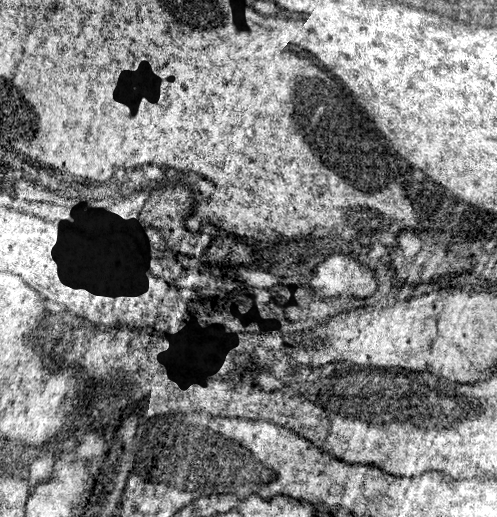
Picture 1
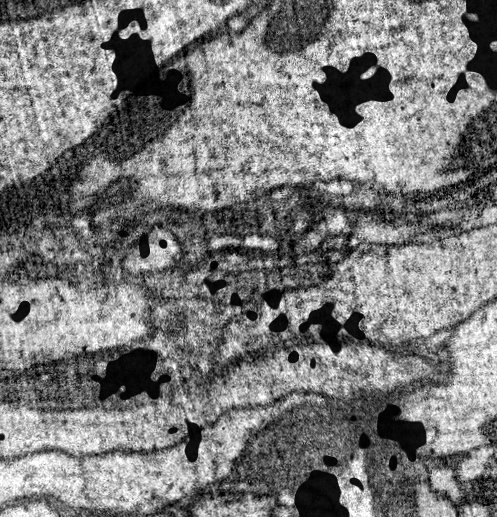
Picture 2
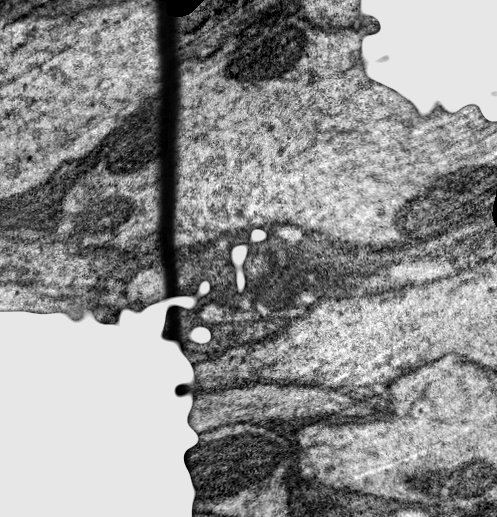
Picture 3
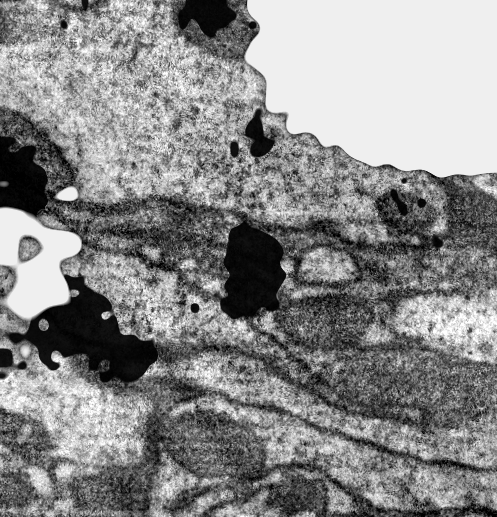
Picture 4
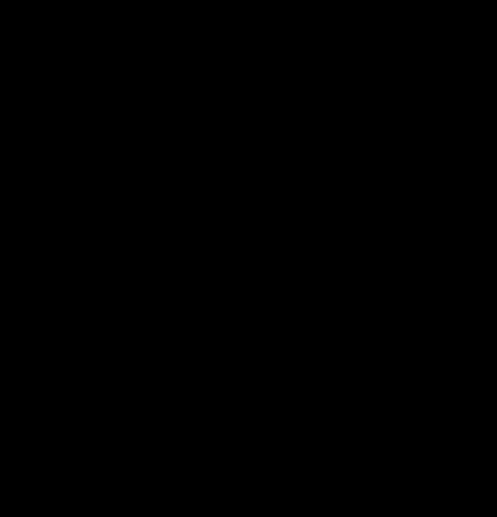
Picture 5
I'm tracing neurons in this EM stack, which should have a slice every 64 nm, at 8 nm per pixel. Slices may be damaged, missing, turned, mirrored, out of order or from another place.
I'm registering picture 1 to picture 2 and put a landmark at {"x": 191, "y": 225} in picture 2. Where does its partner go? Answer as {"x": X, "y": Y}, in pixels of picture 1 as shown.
{"x": 292, "y": 259}

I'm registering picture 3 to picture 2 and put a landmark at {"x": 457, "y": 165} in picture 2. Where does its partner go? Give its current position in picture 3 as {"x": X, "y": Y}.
{"x": 426, "y": 216}

